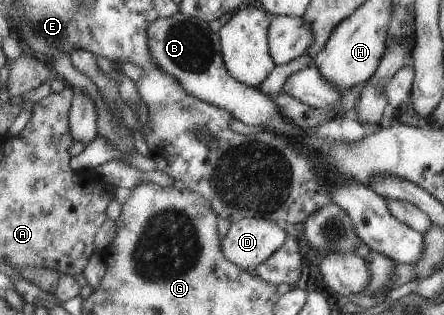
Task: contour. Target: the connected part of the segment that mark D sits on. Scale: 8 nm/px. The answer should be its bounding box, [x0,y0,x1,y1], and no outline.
[221,218,288,270]

